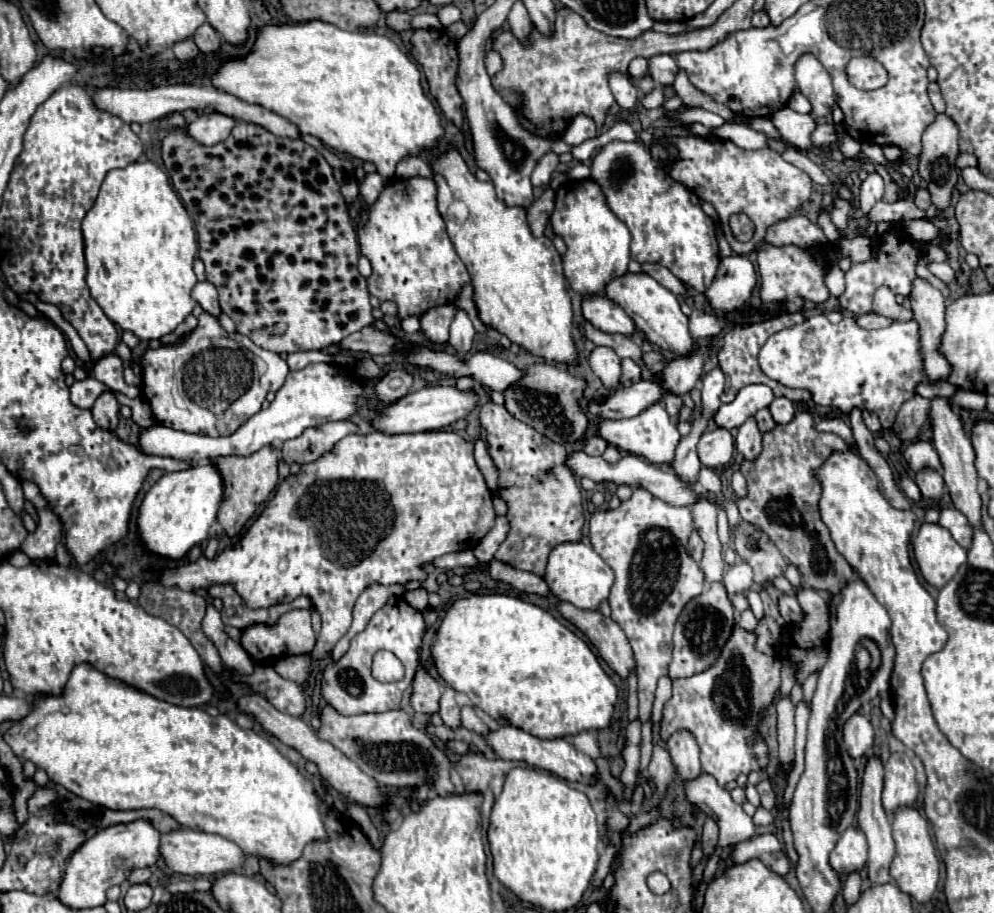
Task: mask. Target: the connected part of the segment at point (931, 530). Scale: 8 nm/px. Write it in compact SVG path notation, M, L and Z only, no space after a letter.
M923 523L913 539L913 553L923 579L941 589L967 561L967 551L941 525Z

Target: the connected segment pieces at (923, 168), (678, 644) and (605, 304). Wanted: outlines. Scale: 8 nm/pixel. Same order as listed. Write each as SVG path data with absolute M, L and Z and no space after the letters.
M937 115L933 125L929 125L927 131L923 133L923 153L919 155L917 173L925 181L927 191L931 195L931 203L941 213L941 217L945 217L945 213L953 205L953 197L955 197L955 185L957 185L957 177L959 177L957 165L955 165L955 159L959 155L957 141L959 141L959 131L955 129L955 123L947 115Z
M711 585L711 589L693 597L685 605L675 625L673 633L675 649L673 649L673 661L669 665L669 677L671 679L691 677L695 673L701 673L703 669L709 669L719 657L723 641L727 641L727 637L731 635L731 625L735 625L733 605L727 601L727 591L723 585Z
M595 295L595 297L585 299L583 315L599 331L619 333L625 337L631 337L635 333L633 319L625 313L625 309L621 309L617 303L613 303L605 295Z

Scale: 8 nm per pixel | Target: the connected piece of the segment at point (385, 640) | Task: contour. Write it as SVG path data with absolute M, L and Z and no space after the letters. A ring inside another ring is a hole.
M391 597L385 607L381 607L369 621L367 629L357 633L351 639L349 651L339 659L339 663L329 663L323 671L321 693L325 701L341 715L359 715L359 713L385 713L397 709L403 697L403 691L411 685L417 671L417 651L425 633L423 613L413 609L403 597ZM377 651L391 651L405 667L405 677L397 683L381 683L371 675L373 655Z

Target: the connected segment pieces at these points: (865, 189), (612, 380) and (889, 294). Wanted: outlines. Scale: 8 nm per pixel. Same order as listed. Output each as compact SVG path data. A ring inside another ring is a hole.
M871 173L867 177L867 181L861 183L861 193L859 193L859 207L855 211L855 218L861 218L867 211L873 209L873 205L877 201L883 199L883 193L885 193L885 187L883 187L883 179L881 175L877 173Z
M595 347L589 357L589 365L607 391L615 391L621 385L621 359L613 349Z
M883 285L875 291L875 299L873 299L873 313L879 313L879 315L885 315L885 317L891 317L895 321L907 321L913 317L911 309L905 309L903 305L897 303L897 297L895 293Z

